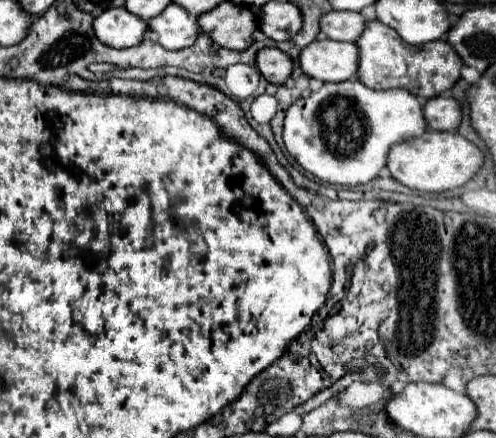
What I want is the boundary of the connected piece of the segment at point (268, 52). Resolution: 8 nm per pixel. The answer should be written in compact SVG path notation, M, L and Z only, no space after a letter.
M262 48L258 52L256 66L260 68L262 76L272 84L286 84L294 70L292 58L278 48Z

